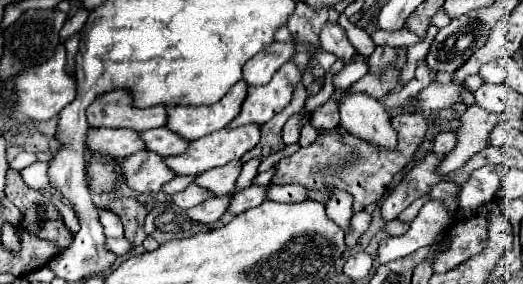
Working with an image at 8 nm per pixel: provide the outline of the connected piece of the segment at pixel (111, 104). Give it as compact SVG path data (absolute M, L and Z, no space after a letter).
M112 91L108 95L102 95L102 99L96 99L86 109L86 117L88 127L122 127L132 131L146 131L164 125L164 111L164 105L134 109L128 91Z

